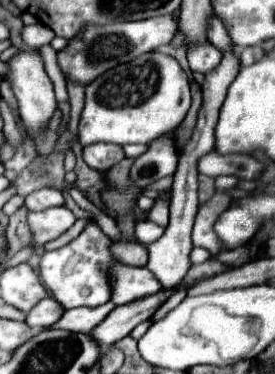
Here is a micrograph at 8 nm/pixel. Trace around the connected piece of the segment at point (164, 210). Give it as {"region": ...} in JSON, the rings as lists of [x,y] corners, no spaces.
{"region":[[[158,199],[156,205],[154,205],[154,209],[152,209],[152,213],[148,217],[150,217],[150,221],[166,227],[168,225],[168,203],[164,203],[164,201]]]}

